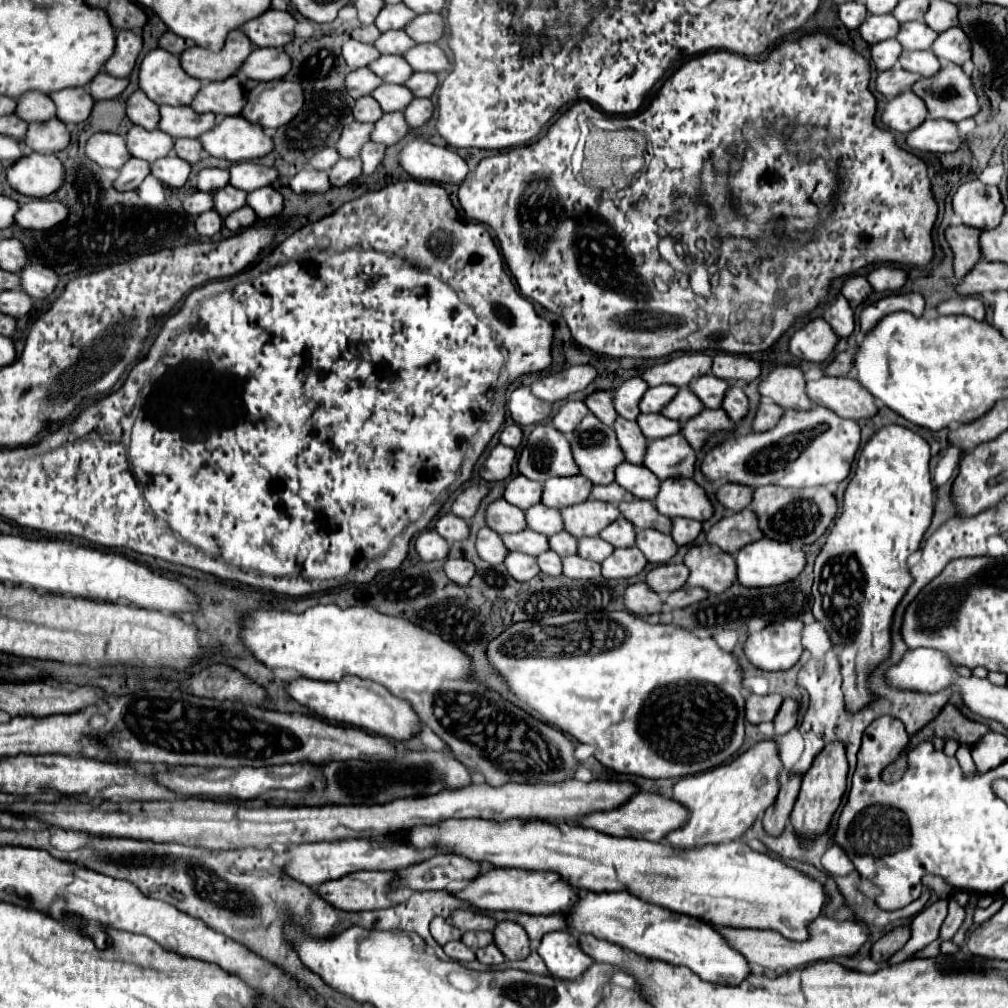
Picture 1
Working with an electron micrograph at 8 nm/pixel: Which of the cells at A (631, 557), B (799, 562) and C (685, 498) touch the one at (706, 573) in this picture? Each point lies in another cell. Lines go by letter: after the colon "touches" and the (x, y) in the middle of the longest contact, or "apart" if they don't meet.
A: apart
B: touches (736, 568)
C: apart

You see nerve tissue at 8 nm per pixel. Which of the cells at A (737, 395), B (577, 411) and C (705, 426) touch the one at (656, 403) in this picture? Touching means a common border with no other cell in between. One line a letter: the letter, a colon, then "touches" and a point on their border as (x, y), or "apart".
A: apart
B: apart
C: apart

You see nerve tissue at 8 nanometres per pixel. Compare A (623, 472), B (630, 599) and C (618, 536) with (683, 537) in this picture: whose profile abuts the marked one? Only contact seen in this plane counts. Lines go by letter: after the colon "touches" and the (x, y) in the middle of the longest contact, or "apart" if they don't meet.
A: apart
B: apart
C: apart

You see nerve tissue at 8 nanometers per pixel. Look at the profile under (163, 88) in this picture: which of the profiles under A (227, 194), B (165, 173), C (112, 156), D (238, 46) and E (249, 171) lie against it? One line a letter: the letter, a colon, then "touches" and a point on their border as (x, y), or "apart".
A: apart
B: apart
C: apart
D: touches (188, 73)
E: apart

